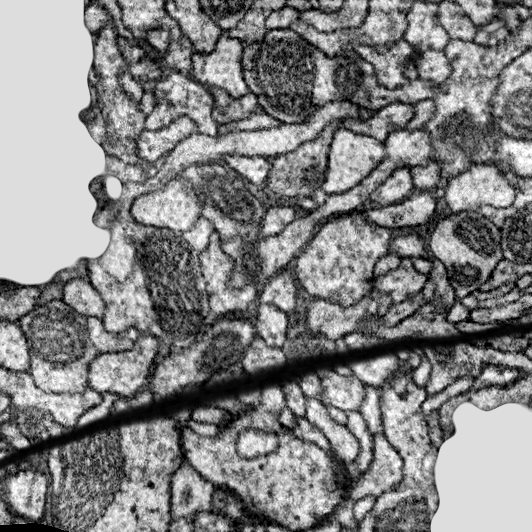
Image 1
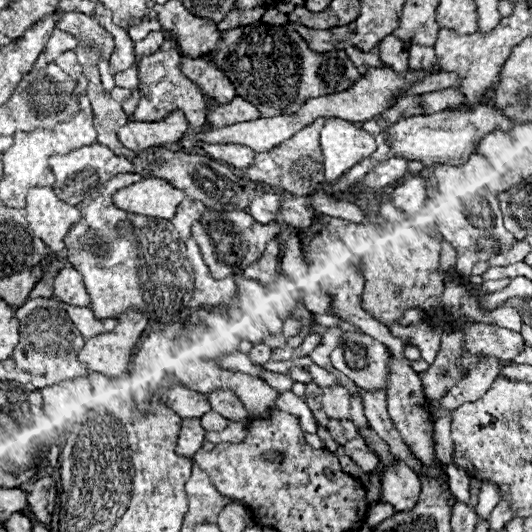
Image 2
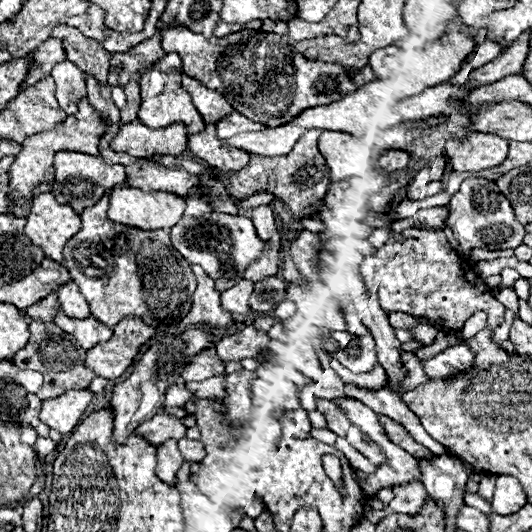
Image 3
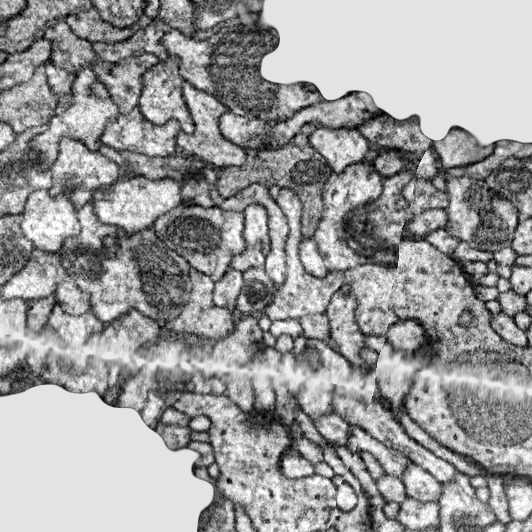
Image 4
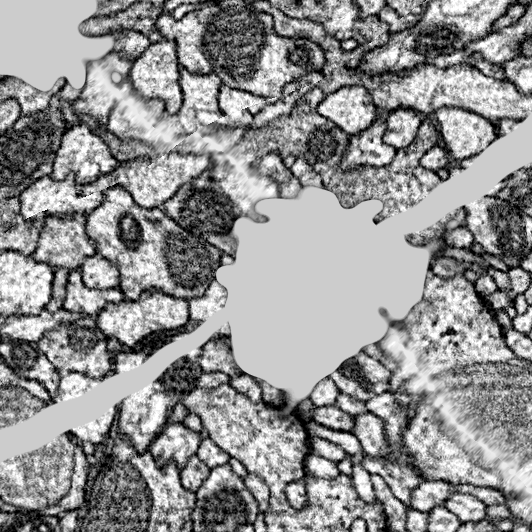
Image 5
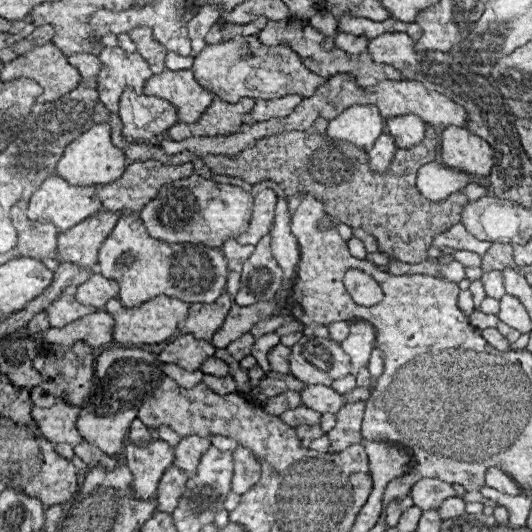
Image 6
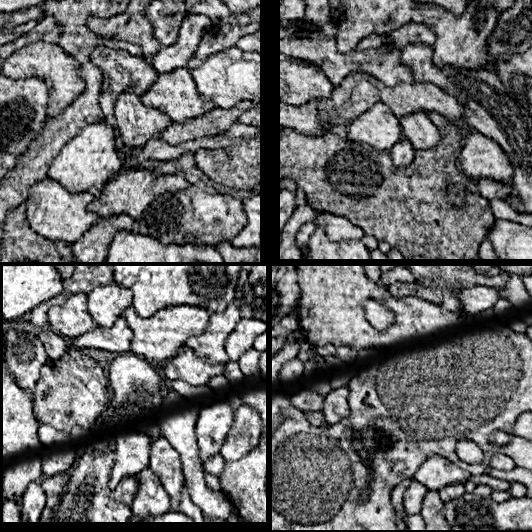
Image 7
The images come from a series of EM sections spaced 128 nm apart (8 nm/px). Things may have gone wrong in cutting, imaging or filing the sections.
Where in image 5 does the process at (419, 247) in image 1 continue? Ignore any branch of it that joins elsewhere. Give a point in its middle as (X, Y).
(461, 239)

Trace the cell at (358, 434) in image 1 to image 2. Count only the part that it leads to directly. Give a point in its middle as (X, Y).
(357, 413)

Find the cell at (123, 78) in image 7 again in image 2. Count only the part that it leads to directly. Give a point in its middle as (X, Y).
(25, 165)

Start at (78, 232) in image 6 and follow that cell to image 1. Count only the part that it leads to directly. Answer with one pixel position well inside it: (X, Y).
(5, 306)

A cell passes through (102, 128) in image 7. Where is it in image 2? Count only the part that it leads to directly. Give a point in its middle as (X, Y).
(78, 175)

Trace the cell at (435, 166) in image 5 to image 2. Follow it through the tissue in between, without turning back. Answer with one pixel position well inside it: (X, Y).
(408, 200)

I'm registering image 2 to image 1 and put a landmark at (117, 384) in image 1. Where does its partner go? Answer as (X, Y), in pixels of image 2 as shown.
(104, 368)

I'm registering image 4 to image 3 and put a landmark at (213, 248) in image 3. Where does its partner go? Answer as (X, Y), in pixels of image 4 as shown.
(207, 245)

